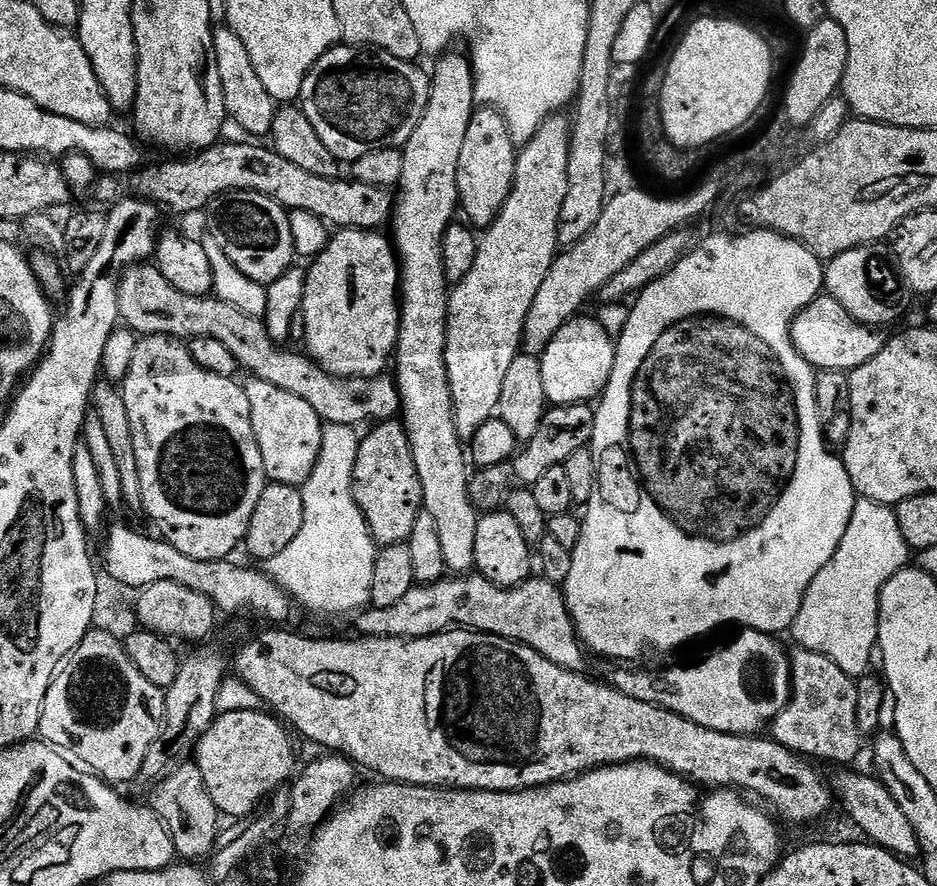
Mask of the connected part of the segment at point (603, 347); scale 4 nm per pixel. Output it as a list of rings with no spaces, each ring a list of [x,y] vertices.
[[[573,318],[564,324],[538,357],[549,405],[588,404],[595,401],[610,382],[616,357],[613,333],[611,336],[596,320],[580,319]]]

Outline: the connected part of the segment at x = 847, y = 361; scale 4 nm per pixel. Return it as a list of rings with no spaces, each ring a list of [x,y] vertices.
[[[827,294],[811,300],[792,320],[794,346],[814,370],[853,372],[884,349],[885,337],[880,335],[877,329],[858,322],[849,312],[842,310],[833,296]]]

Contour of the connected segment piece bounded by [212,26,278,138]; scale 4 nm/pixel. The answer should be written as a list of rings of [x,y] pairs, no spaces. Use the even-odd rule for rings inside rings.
[[[227,26],[217,27],[213,31],[214,58],[218,58],[218,78],[222,78],[222,95],[226,98],[226,110],[228,119],[234,125],[237,124],[244,132],[249,132],[249,137],[267,137],[272,130],[272,123],[276,117],[278,107],[276,101],[266,94],[266,86],[258,79],[258,73],[254,71],[254,62],[250,62],[250,53],[247,52],[242,38],[234,34],[234,30]]]

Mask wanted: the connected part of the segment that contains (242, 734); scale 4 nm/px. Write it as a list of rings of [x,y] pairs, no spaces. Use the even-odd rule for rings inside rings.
[[[264,710],[221,712],[210,730],[196,741],[194,762],[202,770],[214,806],[225,817],[251,817],[276,789],[293,779],[297,764],[287,731],[289,729],[275,715]]]

